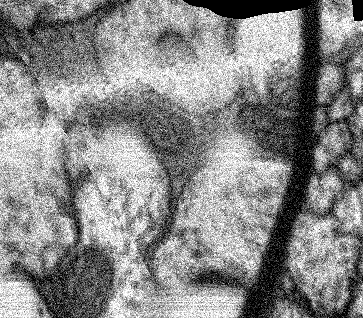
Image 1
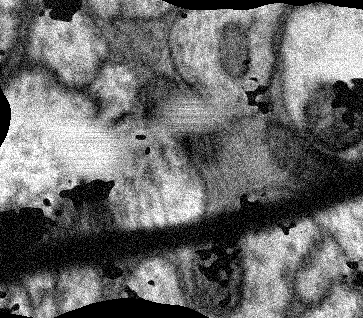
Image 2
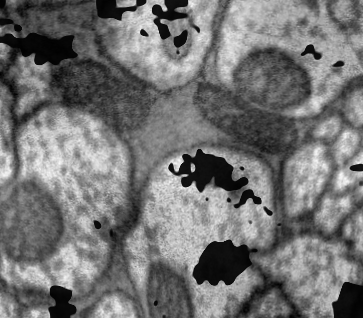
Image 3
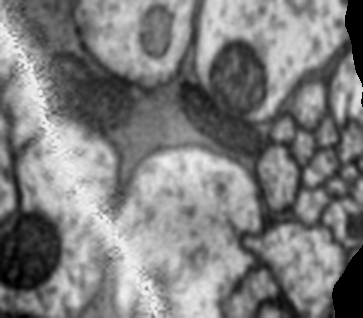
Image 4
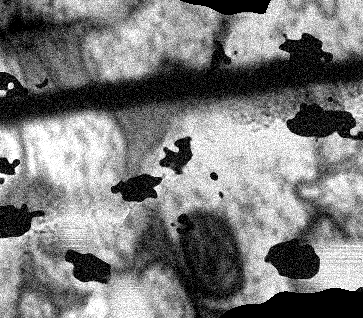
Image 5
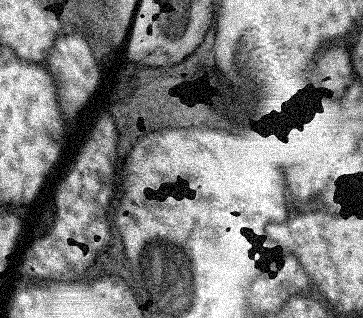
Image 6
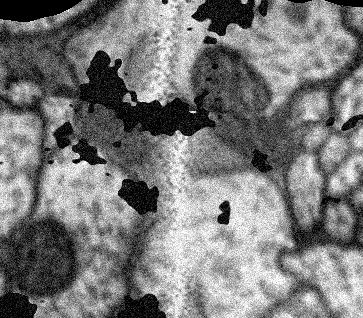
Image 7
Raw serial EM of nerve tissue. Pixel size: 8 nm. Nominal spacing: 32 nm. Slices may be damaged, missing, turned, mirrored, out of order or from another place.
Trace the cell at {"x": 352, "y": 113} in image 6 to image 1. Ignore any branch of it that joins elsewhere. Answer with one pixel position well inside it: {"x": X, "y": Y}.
{"x": 342, "y": 108}

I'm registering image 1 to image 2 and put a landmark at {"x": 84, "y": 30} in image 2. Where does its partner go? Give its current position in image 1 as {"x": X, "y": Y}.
{"x": 24, "y": 78}

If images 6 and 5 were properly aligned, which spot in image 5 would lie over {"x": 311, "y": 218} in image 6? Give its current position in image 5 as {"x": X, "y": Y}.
{"x": 342, "y": 176}

